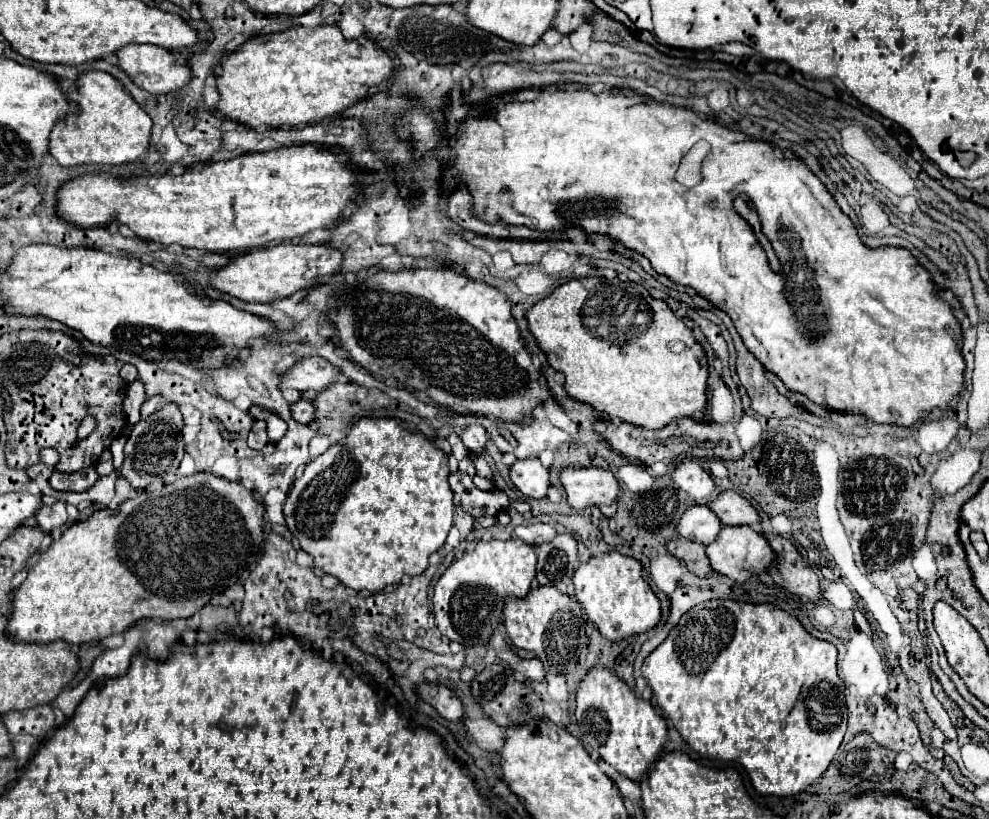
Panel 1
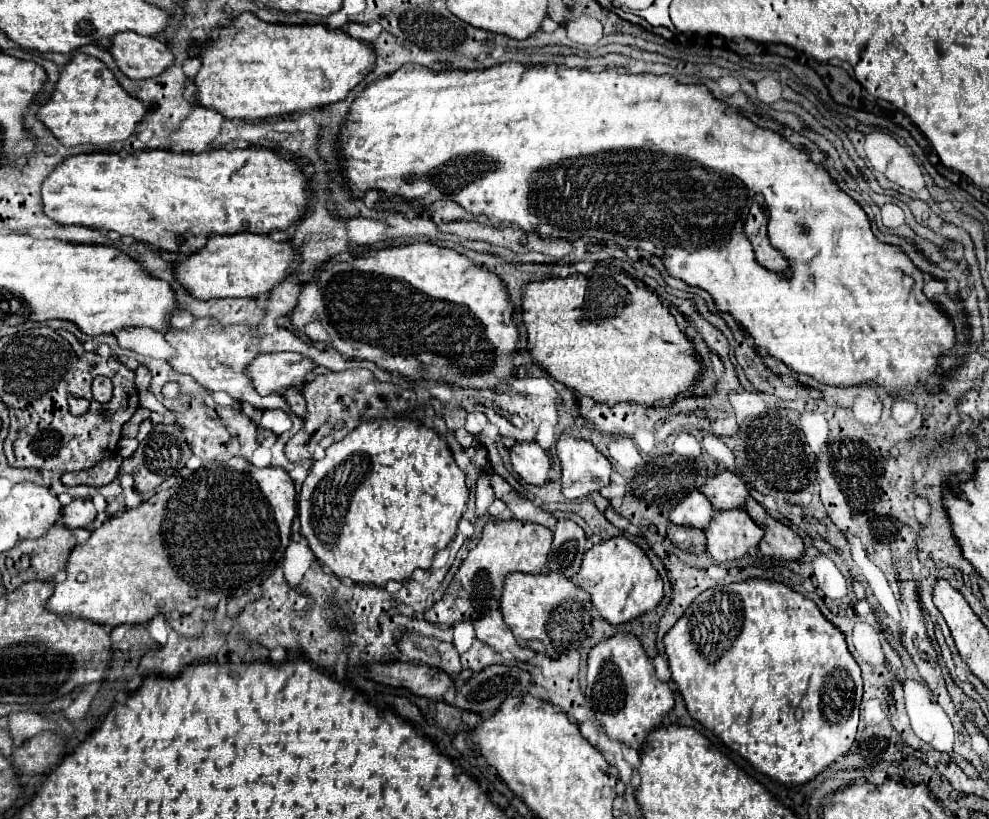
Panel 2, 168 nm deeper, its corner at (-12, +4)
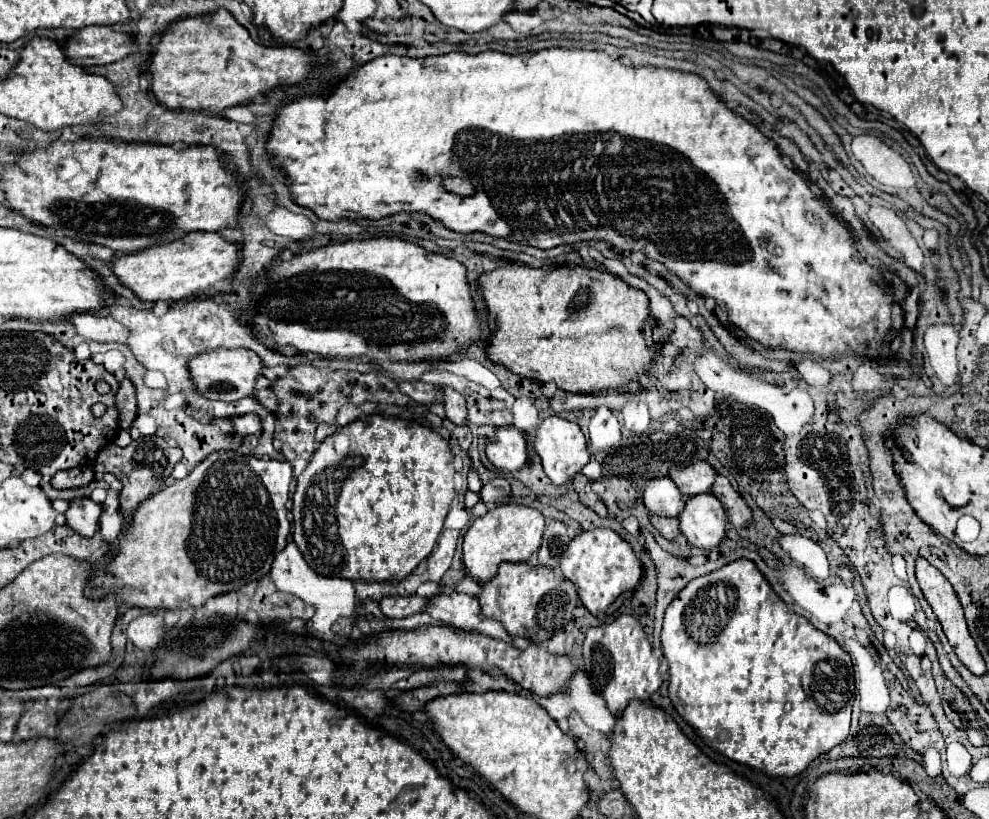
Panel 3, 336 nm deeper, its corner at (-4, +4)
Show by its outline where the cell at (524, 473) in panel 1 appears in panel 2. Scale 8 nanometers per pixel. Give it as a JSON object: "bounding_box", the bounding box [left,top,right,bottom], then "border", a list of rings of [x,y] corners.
{"bounding_box":[510,443,550,487],"border":[[[516,443],[510,449],[512,469],[530,485],[542,487],[548,483],[550,457],[538,443]]]}

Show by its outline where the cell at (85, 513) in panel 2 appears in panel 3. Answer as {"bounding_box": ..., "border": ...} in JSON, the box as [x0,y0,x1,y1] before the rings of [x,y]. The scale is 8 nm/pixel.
{"bounding_box":[66,497,102,537],"border":[[[82,497],[82,499],[70,501],[70,509],[66,511],[66,523],[68,523],[76,533],[80,533],[80,535],[84,535],[84,537],[92,537],[92,535],[98,531],[100,515],[102,515],[102,505],[100,505],[100,503],[94,503],[90,497]]]}

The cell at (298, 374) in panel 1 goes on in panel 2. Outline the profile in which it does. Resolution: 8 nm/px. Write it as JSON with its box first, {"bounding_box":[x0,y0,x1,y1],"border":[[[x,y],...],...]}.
{"bounding_box":[250,353,318,395],"border":[[[264,353],[250,365],[250,379],[260,395],[284,393],[292,385],[306,383],[318,365],[300,353]]]}

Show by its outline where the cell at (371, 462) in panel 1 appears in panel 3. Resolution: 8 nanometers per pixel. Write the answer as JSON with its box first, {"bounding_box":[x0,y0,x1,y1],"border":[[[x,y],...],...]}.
{"bounding_box":[292,415,454,581],"border":[[[368,415],[326,437],[298,477],[292,507],[294,543],[306,563],[324,577],[344,577],[352,581],[404,579],[430,555],[434,543],[438,543],[452,499],[454,455],[448,441],[416,421]]]}

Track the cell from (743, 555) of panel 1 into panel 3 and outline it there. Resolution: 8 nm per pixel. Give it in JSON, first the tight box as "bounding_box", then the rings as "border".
{"bounding_box":[678,493,726,547],"border":[[[712,493],[686,497],[686,505],[678,515],[682,535],[696,547],[716,547],[726,537],[726,513]]]}

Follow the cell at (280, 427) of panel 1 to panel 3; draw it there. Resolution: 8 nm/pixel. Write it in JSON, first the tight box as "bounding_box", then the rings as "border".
{"bounding_box":[232,415,262,435],"border":[[[242,415],[242,417],[234,417],[232,419],[232,425],[234,425],[234,433],[236,435],[254,435],[254,433],[260,433],[262,425],[258,423],[258,417],[256,415]]]}

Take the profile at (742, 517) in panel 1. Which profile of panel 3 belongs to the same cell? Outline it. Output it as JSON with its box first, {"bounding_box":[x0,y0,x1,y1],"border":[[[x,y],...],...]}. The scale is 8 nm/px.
{"bounding_box":[668,461,716,495],"border":[[[694,461],[688,465],[672,465],[668,469],[668,477],[676,483],[682,495],[696,495],[702,491],[710,491],[710,483],[714,483],[716,471],[706,461]]]}

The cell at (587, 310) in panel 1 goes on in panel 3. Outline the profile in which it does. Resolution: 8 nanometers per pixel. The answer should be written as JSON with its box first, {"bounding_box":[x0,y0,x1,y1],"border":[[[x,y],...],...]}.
{"bounding_box":[478,263,654,393],"border":[[[510,263],[482,273],[478,287],[488,307],[488,323],[494,327],[486,349],[488,359],[512,373],[542,383],[554,381],[564,391],[590,393],[592,389],[616,389],[638,383],[640,375],[654,363],[654,321],[648,311],[648,297],[612,273],[584,269],[580,265],[534,269],[522,263]]]}

